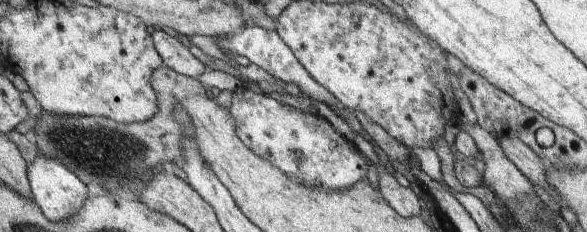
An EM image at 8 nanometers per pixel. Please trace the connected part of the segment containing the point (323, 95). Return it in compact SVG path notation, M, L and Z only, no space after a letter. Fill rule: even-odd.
M261 26L242 28L237 34L228 37L225 42L215 42L222 51L227 51L227 55L245 56L250 63L262 67L275 77L277 80L285 83L296 83L300 87L302 95L316 99L319 103L324 103L331 109L343 108L344 105L320 83L313 79L309 72L299 63L299 60L293 55L289 46L279 37L275 30L268 30Z

